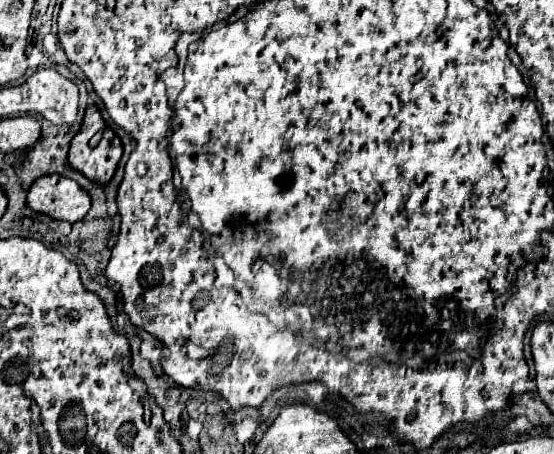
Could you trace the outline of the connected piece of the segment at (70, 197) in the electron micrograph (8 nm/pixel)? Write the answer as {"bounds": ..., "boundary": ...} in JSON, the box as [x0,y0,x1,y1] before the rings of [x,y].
{"bounds":[27,175,91,223],"boundary":[[[45,175],[31,185],[27,205],[55,221],[75,223],[87,215],[91,199],[75,181],[61,175]]]}

